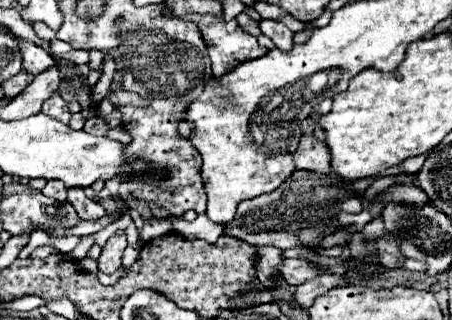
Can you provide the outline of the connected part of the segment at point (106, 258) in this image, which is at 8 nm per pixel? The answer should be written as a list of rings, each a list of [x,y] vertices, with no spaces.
[[[117,231],[113,237],[109,237],[107,245],[103,247],[101,257],[97,259],[99,271],[103,271],[103,273],[115,273],[121,267],[121,255],[123,255],[125,247],[127,247],[125,231]]]

